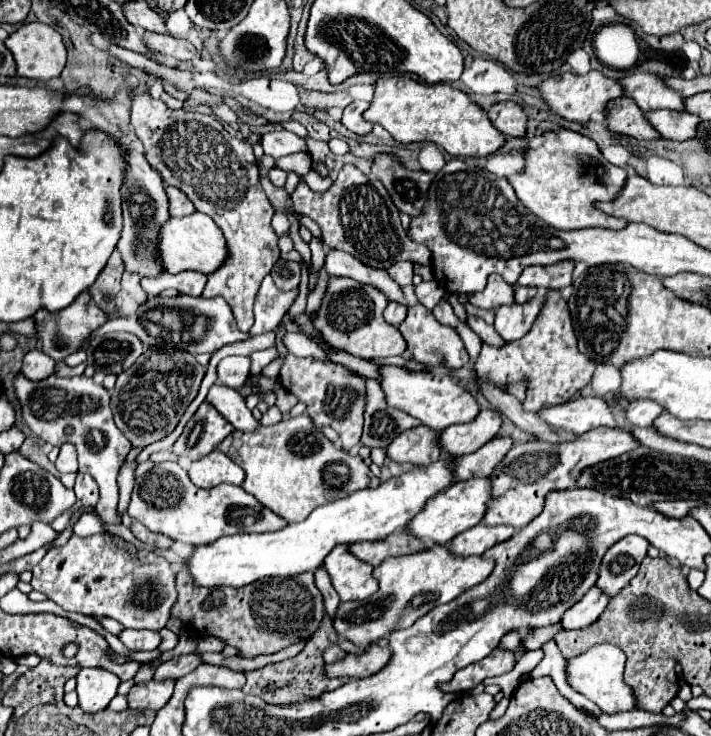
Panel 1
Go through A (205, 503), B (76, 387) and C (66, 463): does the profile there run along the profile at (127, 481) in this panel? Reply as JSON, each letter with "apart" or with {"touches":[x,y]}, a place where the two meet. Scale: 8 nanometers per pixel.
{"A":{"touches":[131,495]},"B":{"touches":[118,489]},"C":"apart"}

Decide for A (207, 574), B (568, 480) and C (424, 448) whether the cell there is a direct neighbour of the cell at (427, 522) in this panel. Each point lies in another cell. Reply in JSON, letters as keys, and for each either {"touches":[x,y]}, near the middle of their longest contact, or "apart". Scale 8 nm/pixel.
{"A":{"touches":[425,504]},"B":{"touches":[488,499]},"C":"apart"}

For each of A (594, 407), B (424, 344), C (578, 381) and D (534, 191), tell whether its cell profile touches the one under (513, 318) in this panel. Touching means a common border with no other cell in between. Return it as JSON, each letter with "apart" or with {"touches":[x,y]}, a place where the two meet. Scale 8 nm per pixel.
{"A":"apart","B":"apart","C":{"touches":[533,320]},"D":"apart"}

